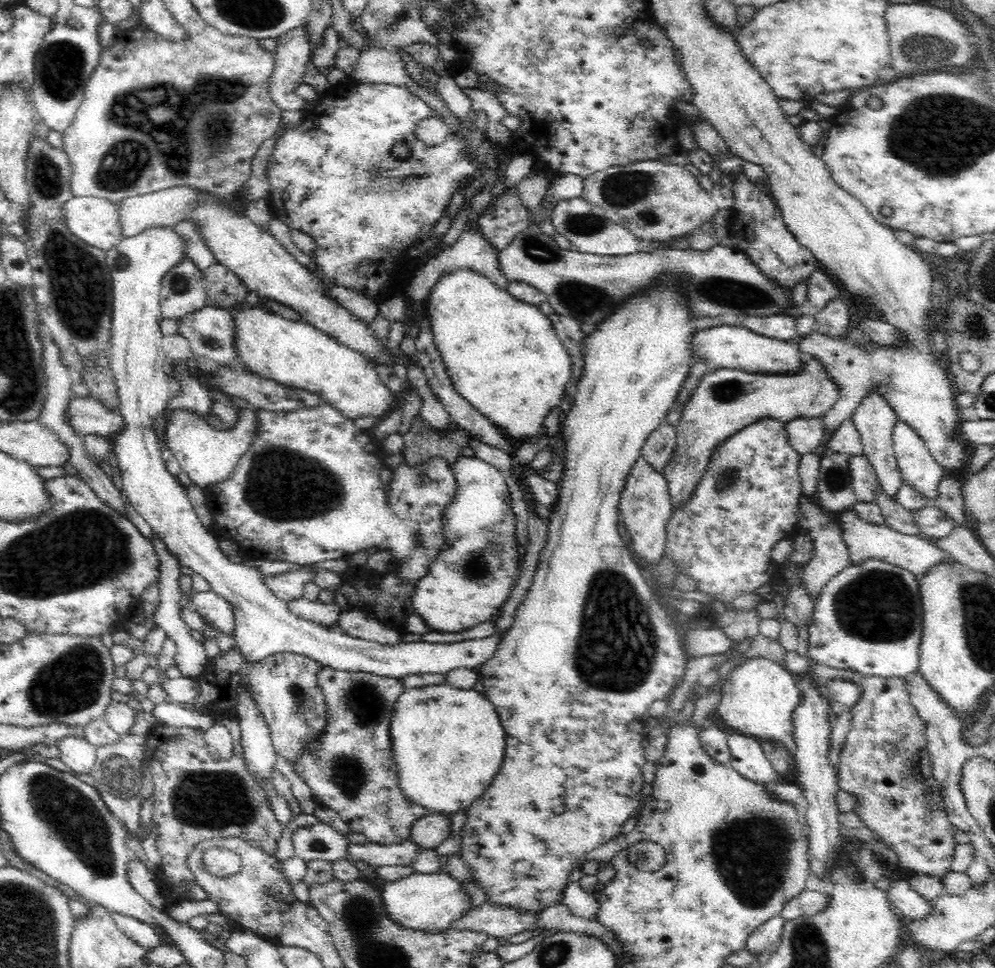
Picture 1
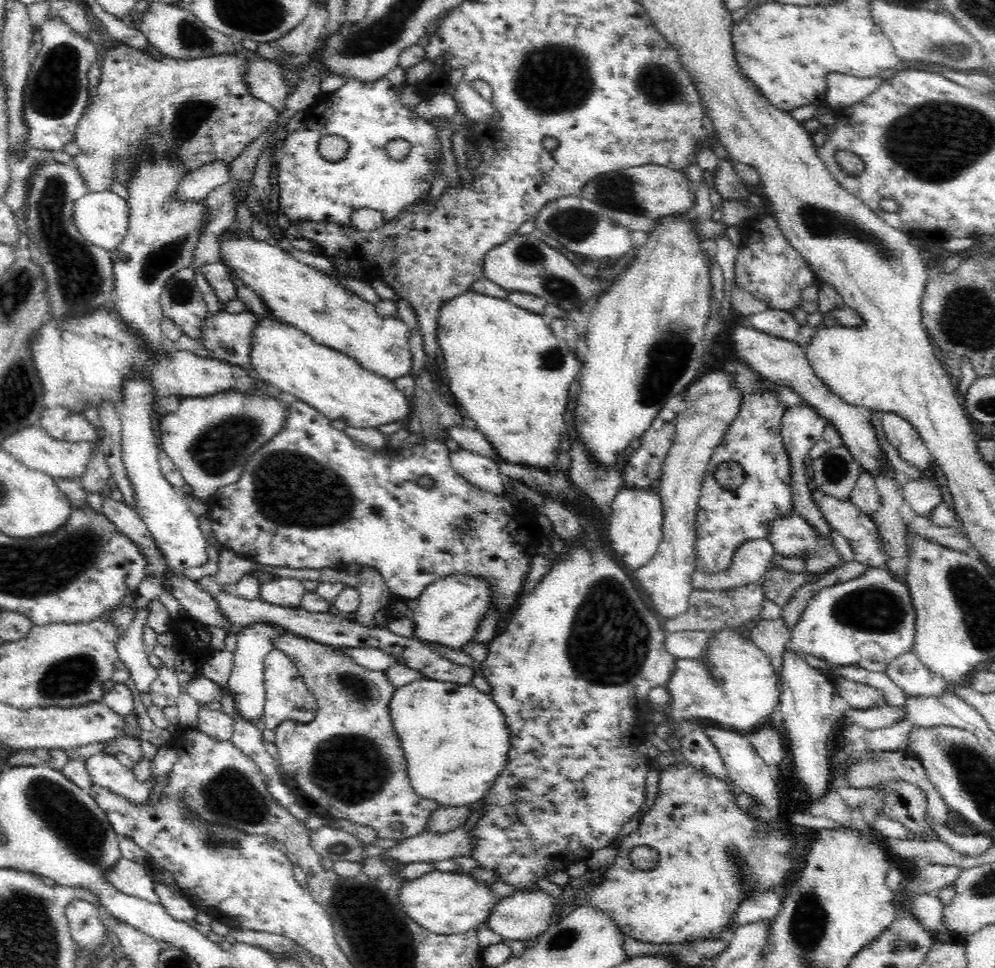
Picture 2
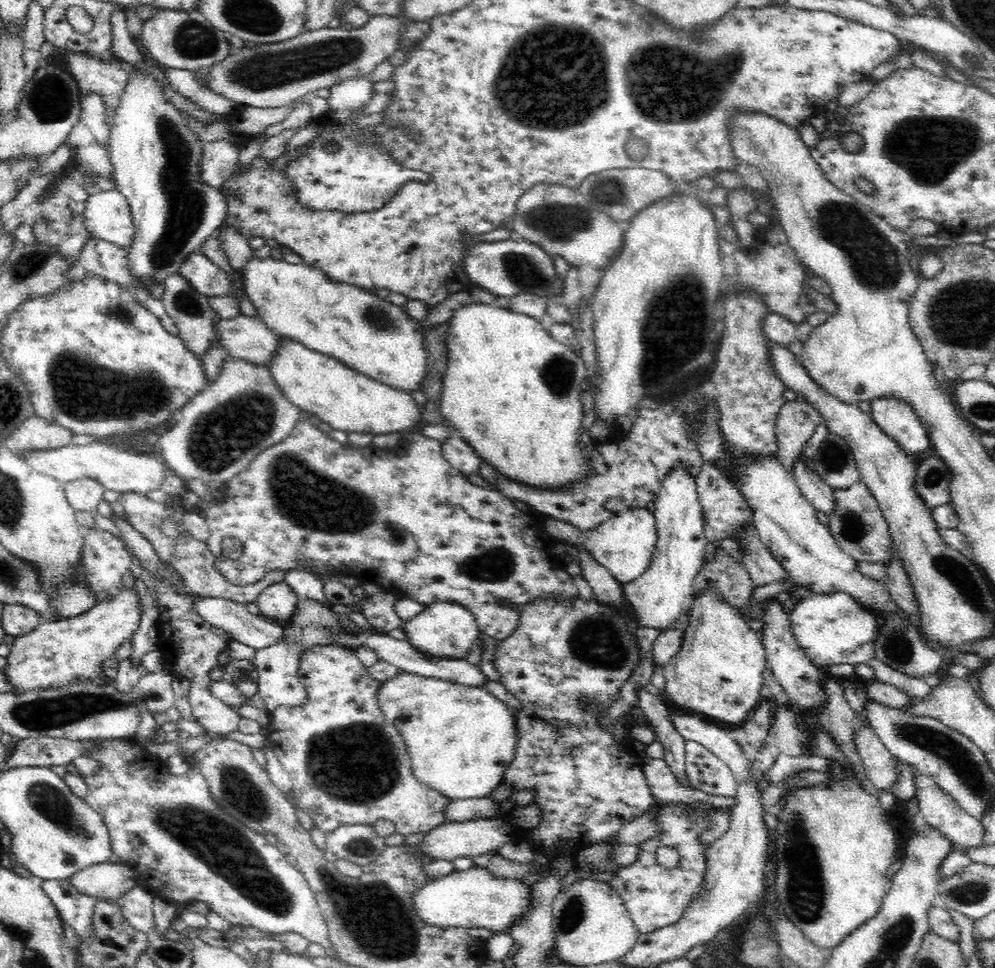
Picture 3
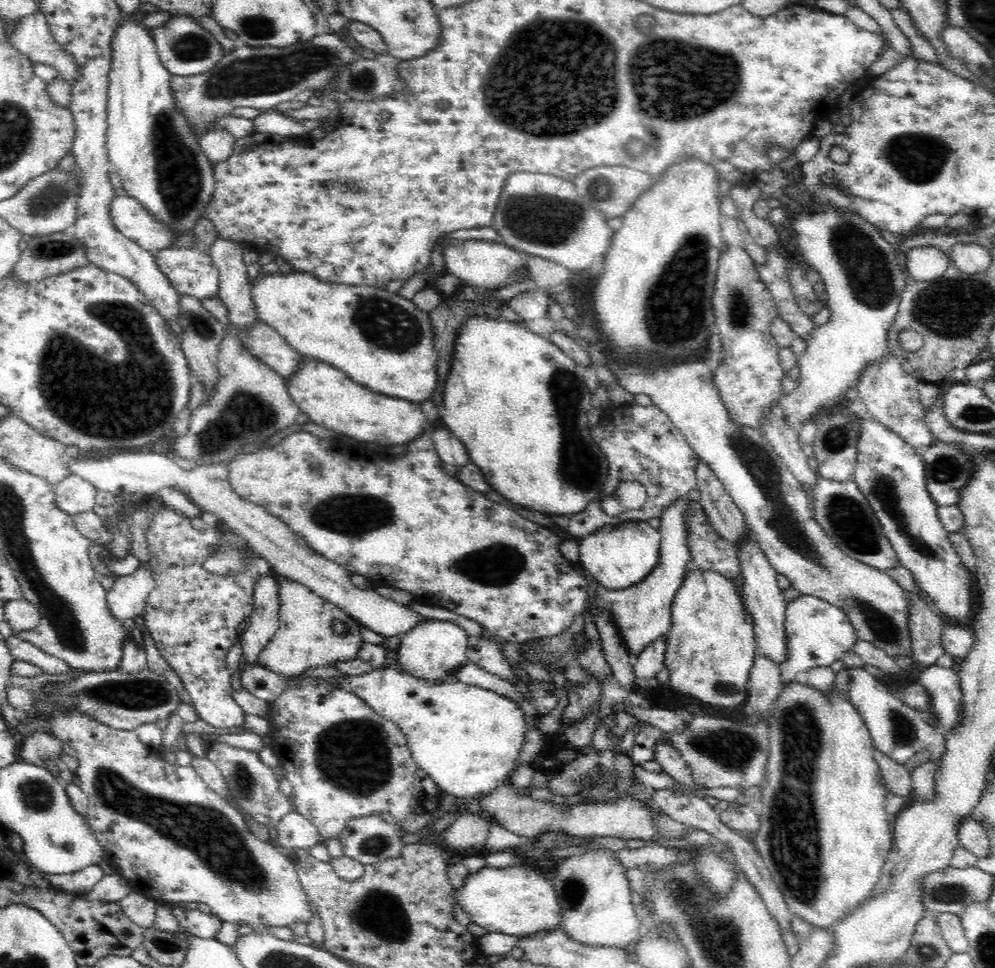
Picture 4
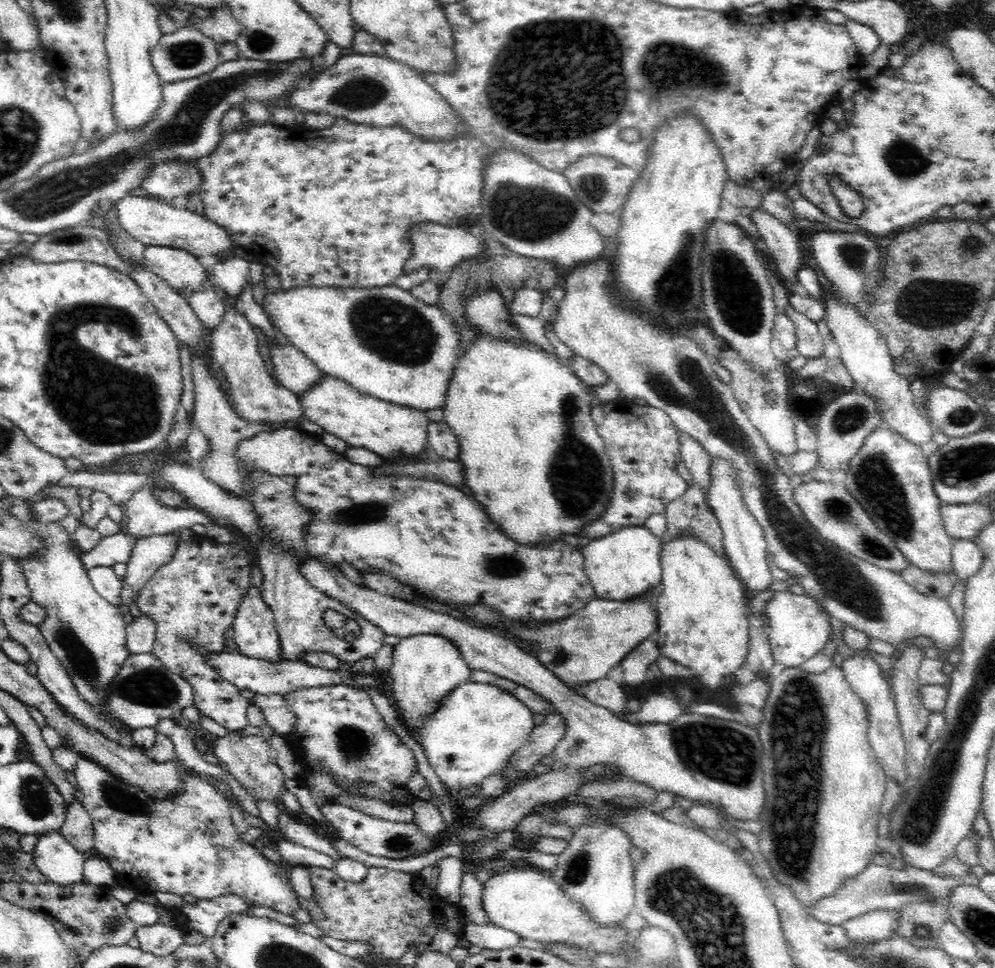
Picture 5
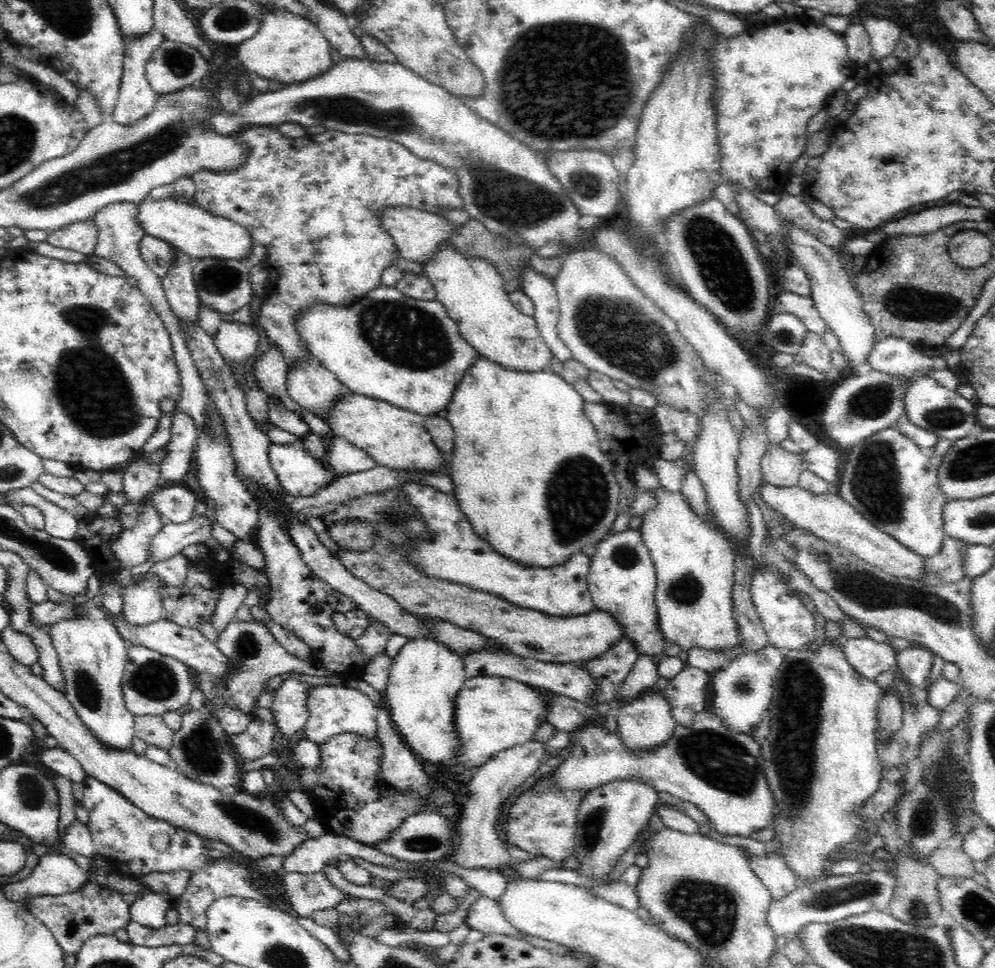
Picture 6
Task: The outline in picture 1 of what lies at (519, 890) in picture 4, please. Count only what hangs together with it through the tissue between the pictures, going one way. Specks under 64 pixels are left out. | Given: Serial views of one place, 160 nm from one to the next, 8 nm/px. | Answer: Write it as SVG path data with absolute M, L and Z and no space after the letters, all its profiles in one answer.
M413 873L394 882L386 881L381 890L382 903L388 917L402 928L442 933L450 930L450 923L472 910L469 895L462 888L462 882L446 873Z

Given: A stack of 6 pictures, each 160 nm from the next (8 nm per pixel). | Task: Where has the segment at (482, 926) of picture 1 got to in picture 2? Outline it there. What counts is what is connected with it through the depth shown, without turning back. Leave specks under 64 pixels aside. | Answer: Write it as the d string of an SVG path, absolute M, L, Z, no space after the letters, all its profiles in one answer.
M543 890L514 893L494 906L486 924L503 940L540 936L552 925L557 900Z

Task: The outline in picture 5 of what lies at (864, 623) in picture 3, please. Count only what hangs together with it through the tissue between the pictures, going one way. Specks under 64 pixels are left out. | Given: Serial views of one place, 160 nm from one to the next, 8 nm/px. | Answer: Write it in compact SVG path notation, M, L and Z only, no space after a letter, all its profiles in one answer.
M789 589L776 592L763 609L768 615L767 629L769 642L775 662L784 664L785 668L796 668L820 654L832 636L831 615L815 597L803 591Z

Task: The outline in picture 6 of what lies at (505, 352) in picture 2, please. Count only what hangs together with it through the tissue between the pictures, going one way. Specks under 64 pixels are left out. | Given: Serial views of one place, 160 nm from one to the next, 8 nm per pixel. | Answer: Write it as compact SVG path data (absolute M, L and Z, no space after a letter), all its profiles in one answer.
M478 354L478 362L474 362L466 374L456 386L456 392L452 396L452 402L448 404L446 419L454 430L454 454L450 454L450 476L455 485L453 494L456 496L462 512L468 516L468 521L474 524L474 531L482 539L486 539L494 550L504 556L514 559L522 566L553 567L562 565L565 560L574 553L580 553L584 546L598 544L601 540L610 536L610 527L614 524L616 516L621 511L620 498L622 490L616 480L613 462L607 457L607 453L600 446L597 431L592 422L585 416L585 400L576 392L572 385L568 384L562 376L554 374L551 370L540 372L519 372L505 368L496 362L490 362L484 356Z

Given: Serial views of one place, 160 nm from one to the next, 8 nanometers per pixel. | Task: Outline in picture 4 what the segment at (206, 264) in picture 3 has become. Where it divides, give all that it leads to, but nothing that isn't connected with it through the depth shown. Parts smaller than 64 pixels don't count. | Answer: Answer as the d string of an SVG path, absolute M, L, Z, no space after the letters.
M168 247L154 254L158 267L178 292L200 300L218 295L218 269L205 251Z

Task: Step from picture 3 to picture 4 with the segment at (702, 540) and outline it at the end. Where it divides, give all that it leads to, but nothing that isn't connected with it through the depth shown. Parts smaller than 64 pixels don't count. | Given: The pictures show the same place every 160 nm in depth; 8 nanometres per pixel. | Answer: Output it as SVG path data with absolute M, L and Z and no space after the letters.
M680 498L678 502L672 502L670 506L666 506L659 516L661 524L658 531L661 534L661 543L658 564L644 580L622 590L610 590L604 588L602 584L597 584L595 596L591 602L592 615L595 616L598 609L606 609L612 613L614 623L628 647L630 658L638 656L646 646L658 638L667 636L672 628L672 611L670 610L672 610L674 594L682 586L682 580L688 574L688 565L691 562L688 529L686 529L690 502L687 498Z

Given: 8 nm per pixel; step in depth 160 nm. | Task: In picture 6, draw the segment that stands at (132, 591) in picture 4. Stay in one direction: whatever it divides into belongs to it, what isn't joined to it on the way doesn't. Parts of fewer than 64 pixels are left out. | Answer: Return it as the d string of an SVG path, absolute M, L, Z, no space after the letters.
M205 516L180 524L164 522L164 526L150 543L147 565L168 560L190 544L204 544L206 540L212 538L210 533L212 522L214 518L208 519Z

